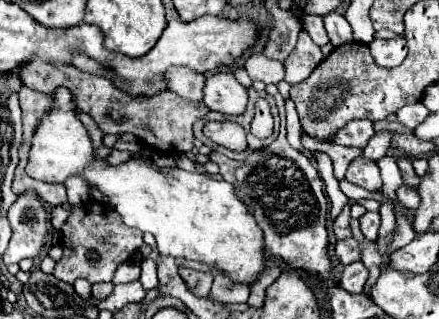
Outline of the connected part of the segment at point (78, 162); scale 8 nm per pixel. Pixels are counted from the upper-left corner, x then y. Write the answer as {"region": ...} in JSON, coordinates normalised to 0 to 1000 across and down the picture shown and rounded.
{"region":[[[132,276],[123,326],[73,433],[59,520],[73,558],[146,577],[164,545],[191,552],[200,577],[223,583],[251,621],[251,646],[264,652],[282,702],[351,734],[364,803],[483,828],[533,890],[574,890],[601,853],[601,734],[528,577],[410,527],[355,527],[346,508],[305,495],[273,520],[246,520],[214,495],[210,445],[169,357],[164,295]]]}

